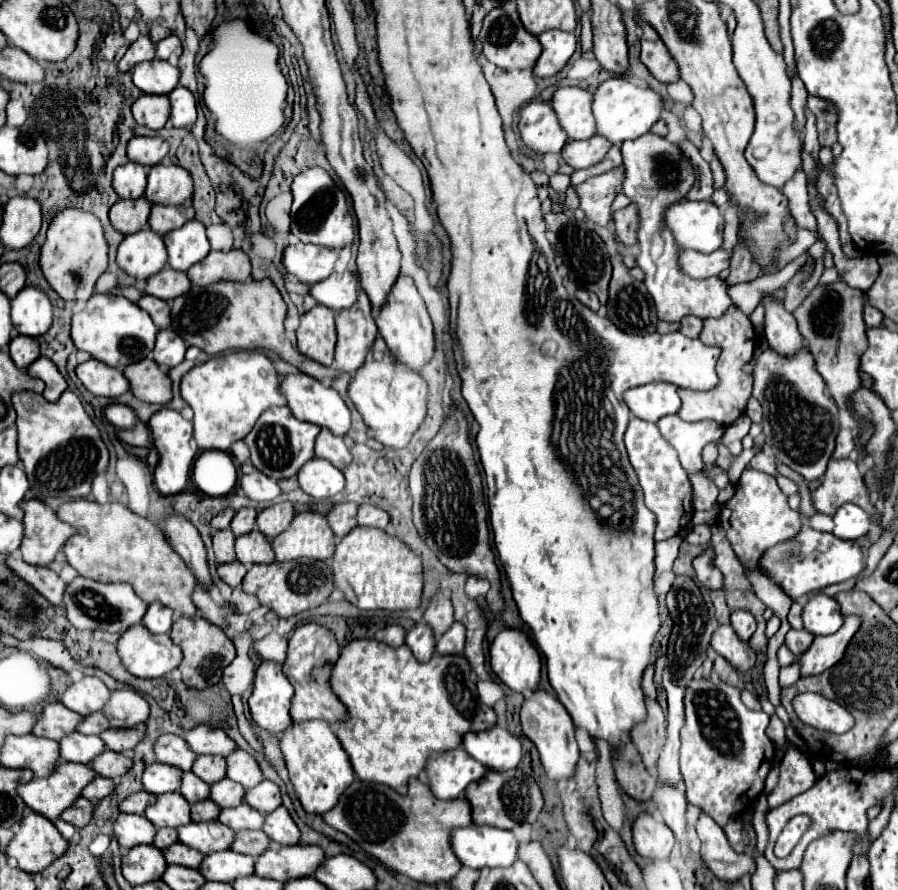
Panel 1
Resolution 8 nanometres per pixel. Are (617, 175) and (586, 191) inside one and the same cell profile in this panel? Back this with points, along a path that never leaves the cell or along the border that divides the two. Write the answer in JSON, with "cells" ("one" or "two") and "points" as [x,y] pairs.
{"cells":"one","points":[[603,184]]}

